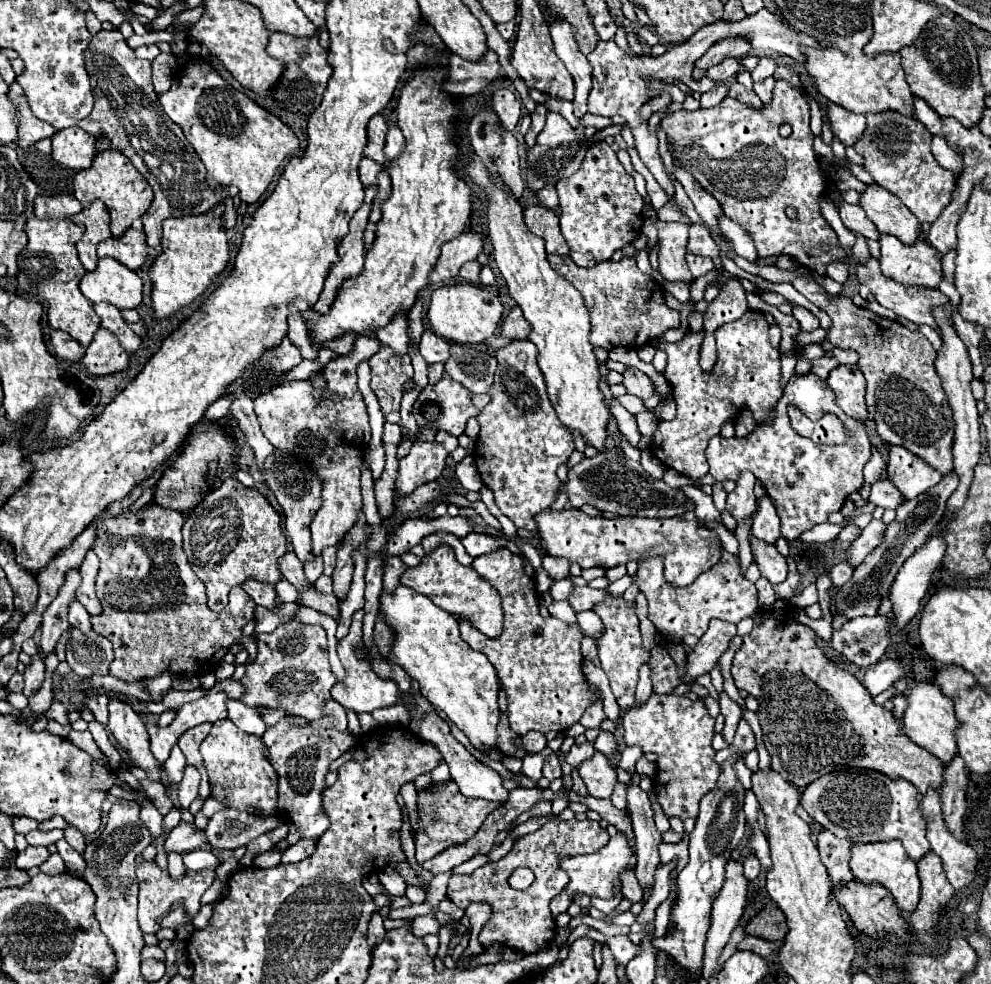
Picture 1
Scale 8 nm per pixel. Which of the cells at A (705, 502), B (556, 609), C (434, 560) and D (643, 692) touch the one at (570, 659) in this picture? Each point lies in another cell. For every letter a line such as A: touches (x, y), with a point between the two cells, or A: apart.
A: apart
B: touches (562, 620)
C: touches (499, 603)
D: apart

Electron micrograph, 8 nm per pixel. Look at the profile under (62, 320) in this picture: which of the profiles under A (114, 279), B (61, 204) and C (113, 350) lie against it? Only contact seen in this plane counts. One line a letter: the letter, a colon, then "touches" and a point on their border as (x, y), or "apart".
A: touches (82, 292)
B: touches (51, 218)
C: touches (93, 338)

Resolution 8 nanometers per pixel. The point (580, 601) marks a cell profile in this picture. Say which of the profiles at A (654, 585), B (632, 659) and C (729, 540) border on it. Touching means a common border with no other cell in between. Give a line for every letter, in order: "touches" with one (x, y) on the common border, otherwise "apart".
A: apart
B: touches (600, 602)
C: apart

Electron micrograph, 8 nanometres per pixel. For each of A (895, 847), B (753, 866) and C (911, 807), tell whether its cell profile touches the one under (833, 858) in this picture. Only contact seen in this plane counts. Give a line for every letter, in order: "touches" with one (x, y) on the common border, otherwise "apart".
A: touches (848, 862)
B: apart
C: touches (838, 835)

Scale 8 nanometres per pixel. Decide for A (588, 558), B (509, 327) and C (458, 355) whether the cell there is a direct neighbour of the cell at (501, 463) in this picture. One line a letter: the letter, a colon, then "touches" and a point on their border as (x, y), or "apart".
A: touches (537, 514)
B: touches (520, 339)
C: touches (494, 371)

